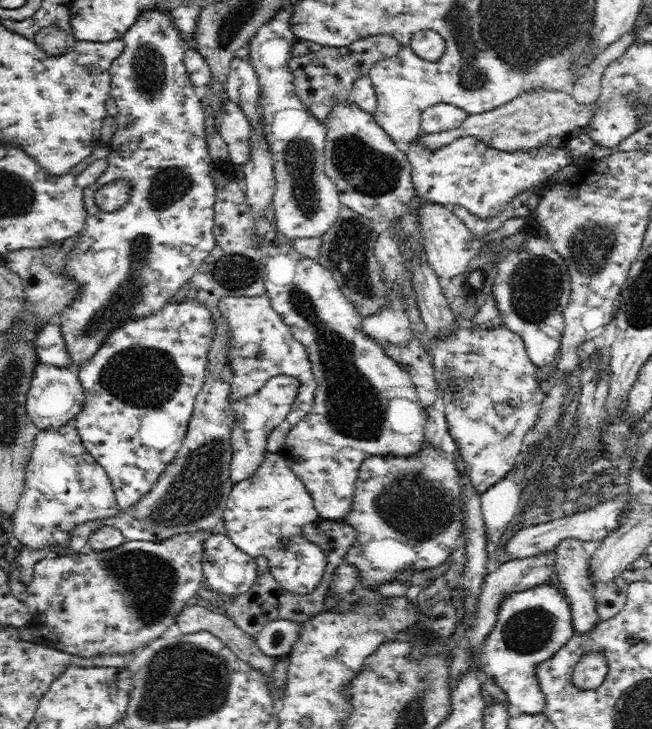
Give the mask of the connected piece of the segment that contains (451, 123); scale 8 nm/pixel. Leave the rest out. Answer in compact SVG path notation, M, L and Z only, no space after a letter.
M440 103L422 112L421 131L434 134L459 128L469 115L458 106Z

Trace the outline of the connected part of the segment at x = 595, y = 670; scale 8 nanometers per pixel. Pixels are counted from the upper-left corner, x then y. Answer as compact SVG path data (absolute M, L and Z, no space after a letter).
M590 650L576 664L573 683L580 690L594 690L605 681L608 675L608 661L603 652Z

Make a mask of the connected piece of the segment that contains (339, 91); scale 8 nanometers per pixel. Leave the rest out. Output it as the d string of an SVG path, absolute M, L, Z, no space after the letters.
M381 34L354 41L342 47L328 47L321 44L296 38L288 60L289 70L294 76L294 93L309 108L309 113L324 123L336 102L351 101L350 95L354 82L361 76L369 75L376 62L386 57L397 56L401 50L394 37Z

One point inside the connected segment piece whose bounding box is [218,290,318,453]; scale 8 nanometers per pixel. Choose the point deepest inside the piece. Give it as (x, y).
(262, 347)

